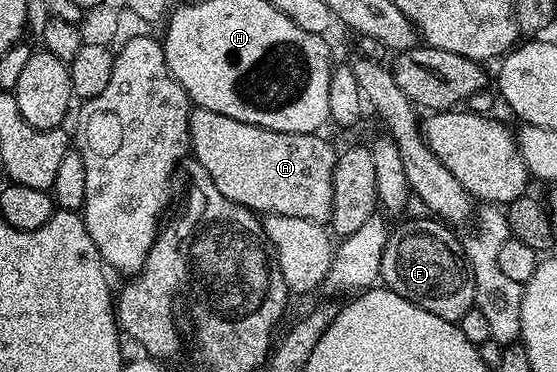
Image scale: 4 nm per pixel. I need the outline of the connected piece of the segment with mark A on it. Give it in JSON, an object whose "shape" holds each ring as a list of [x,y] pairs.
{"shape":[[[200,108],[190,109],[189,112],[189,145],[191,147],[192,157],[199,163],[203,164],[203,168],[207,168],[207,176],[211,176],[211,180],[215,180],[215,188],[219,188],[219,192],[223,192],[223,196],[227,196],[227,200],[231,200],[237,206],[245,206],[248,210],[256,212],[258,215],[278,214],[279,216],[299,216],[299,220],[311,220],[312,222],[328,223],[333,217],[333,173],[335,172],[335,164],[337,163],[338,151],[333,150],[333,146],[327,139],[321,138],[320,133],[316,134],[284,134],[283,132],[275,132],[268,130],[262,126],[255,124],[247,124],[239,120],[231,120],[231,116],[223,116],[219,112],[211,112]]]}

